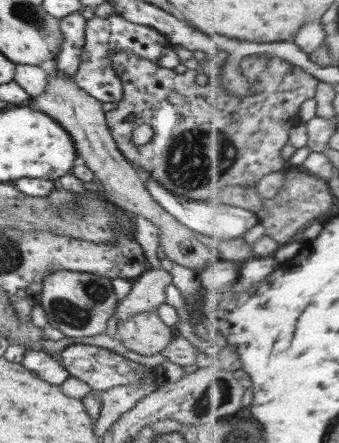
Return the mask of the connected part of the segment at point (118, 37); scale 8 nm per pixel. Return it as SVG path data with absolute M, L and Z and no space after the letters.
M92 17L87 20L85 44L81 53L81 62L74 75L75 82L102 103L119 102L123 98L122 80L111 64L111 55L115 51L125 51L142 59L158 64L160 67L174 70L186 58L170 40L157 29L126 21L124 17Z

